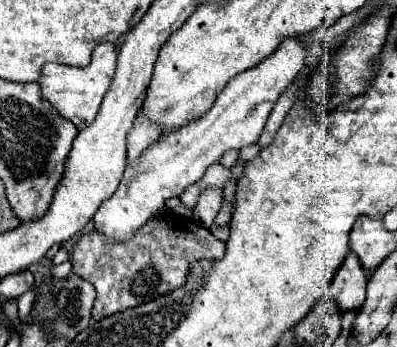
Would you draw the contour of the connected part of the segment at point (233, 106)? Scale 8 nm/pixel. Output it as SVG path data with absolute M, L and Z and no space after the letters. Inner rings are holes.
M288 37L260 65L236 75L202 117L190 121L176 131L166 133L140 157L140 163L136 167L124 171L116 193L96 211L94 229L104 233L112 241L124 241L132 237L148 219L158 215L166 199L178 197L190 185L198 183L204 171L212 163L218 163L218 159L226 151L242 149L256 143L262 135L264 123L268 121L276 99L288 89L288 85L294 83L304 65L306 47L296 37Z

